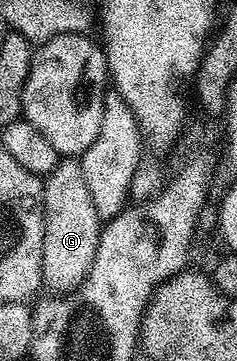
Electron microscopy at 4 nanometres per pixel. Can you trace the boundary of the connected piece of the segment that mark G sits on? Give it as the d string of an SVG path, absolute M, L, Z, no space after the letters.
M64 157L43 180L42 214L45 217L41 247L43 286L54 293L73 291L86 279L99 247L102 220L88 192L81 162Z

